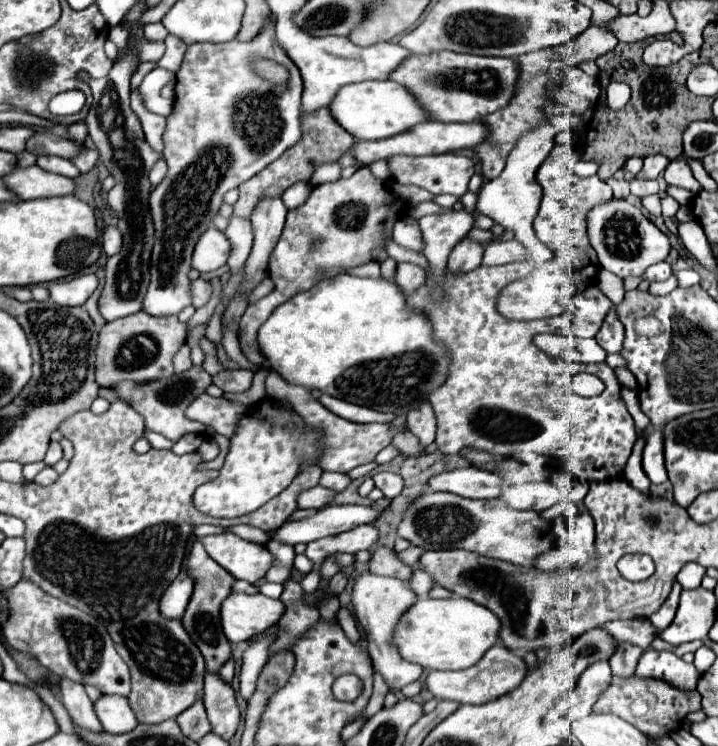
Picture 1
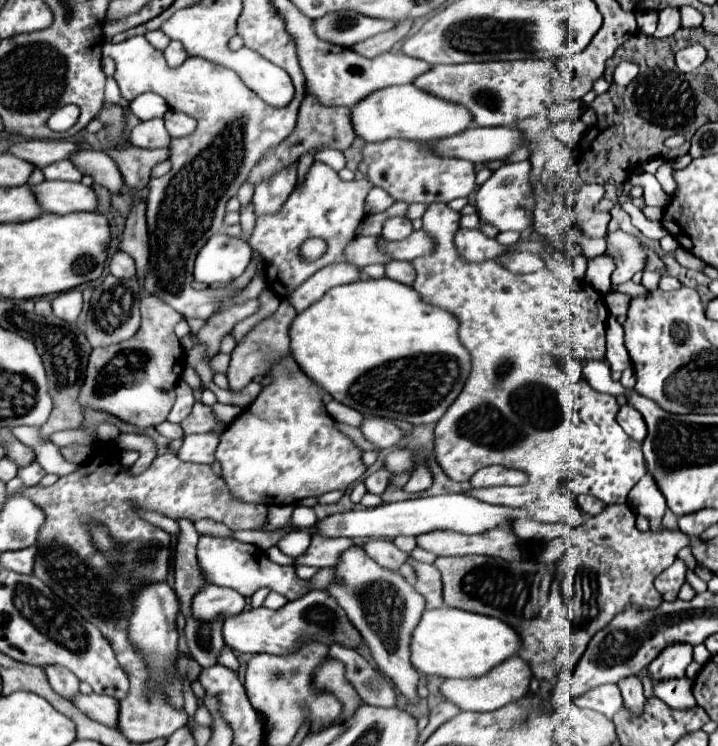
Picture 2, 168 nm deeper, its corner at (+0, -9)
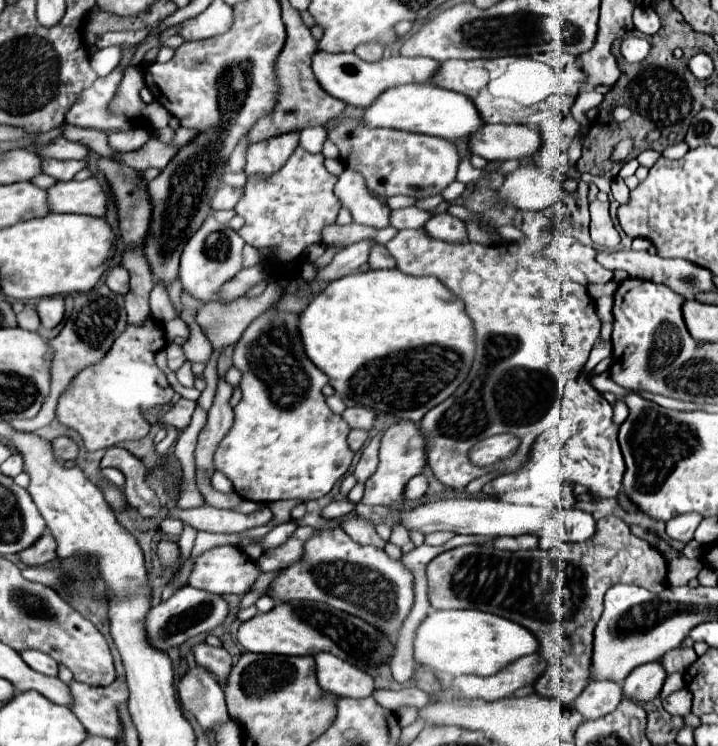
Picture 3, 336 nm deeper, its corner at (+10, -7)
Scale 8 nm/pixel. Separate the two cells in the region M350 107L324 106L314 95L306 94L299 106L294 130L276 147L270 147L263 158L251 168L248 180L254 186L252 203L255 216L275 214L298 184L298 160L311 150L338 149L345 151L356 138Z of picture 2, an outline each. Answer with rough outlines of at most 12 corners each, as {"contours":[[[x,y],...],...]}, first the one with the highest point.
{"contours":[[[306,94],[294,130],[251,168],[253,186],[311,150],[345,151],[350,107]],[[298,162],[254,186],[255,216],[279,211],[298,183]]]}

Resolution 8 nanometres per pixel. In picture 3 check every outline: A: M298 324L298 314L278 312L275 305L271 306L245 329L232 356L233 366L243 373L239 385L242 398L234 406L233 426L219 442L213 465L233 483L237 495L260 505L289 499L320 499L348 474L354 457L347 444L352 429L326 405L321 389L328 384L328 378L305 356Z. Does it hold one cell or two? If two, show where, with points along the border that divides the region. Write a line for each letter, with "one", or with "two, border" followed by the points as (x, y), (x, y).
A: one

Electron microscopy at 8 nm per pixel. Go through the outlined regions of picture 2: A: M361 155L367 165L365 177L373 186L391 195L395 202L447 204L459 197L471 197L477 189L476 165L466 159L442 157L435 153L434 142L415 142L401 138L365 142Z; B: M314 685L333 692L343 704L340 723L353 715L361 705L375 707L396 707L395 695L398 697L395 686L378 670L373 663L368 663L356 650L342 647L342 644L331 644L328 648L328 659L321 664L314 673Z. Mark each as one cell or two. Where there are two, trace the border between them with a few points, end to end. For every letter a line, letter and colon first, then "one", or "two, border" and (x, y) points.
A: one
B: two, border (328, 658), (334, 658), (344, 666), (344, 677), (363, 704)

